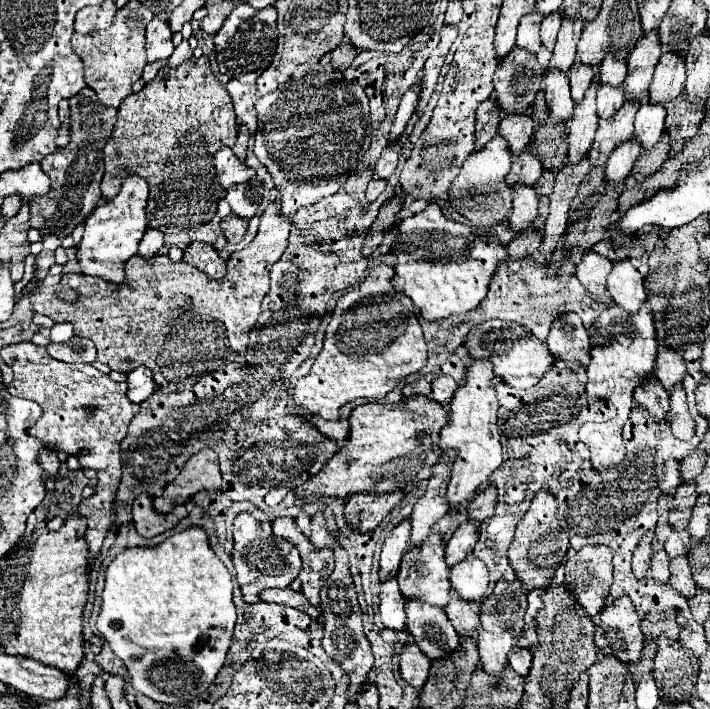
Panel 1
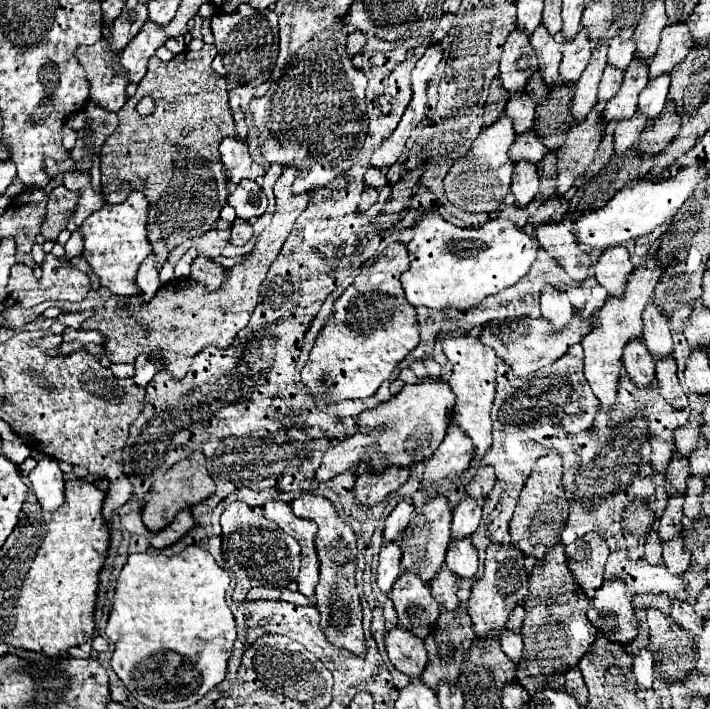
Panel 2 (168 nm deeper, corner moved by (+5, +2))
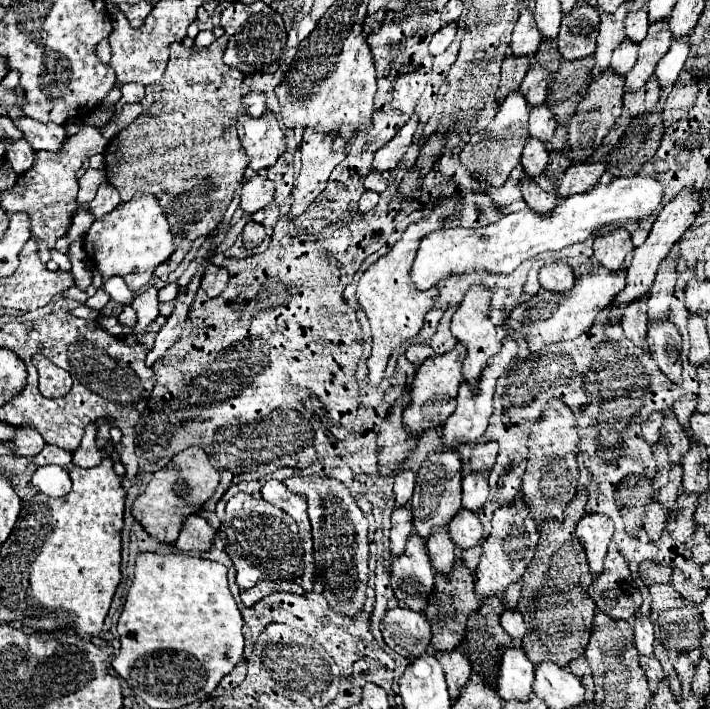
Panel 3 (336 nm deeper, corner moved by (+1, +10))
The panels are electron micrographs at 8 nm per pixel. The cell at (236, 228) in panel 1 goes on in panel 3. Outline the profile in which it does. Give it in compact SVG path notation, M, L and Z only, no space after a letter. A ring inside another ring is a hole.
M248 221L244 231L242 231L242 239L244 239L246 249L256 247L264 239L264 227L260 223L256 223L256 221Z

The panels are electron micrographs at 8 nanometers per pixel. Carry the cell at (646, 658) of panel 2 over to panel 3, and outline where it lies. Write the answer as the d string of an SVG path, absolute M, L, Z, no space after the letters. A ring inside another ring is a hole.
M636 619L634 621L634 645L640 655L652 655L654 653L654 627L648 619Z

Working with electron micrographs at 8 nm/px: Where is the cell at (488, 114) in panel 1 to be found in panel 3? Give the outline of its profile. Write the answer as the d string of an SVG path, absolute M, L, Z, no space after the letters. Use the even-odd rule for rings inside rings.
M506 57L502 63L502 79L500 79L500 89L496 93L498 103L512 91L518 91L520 81L524 79L526 71L530 67L530 59L528 57Z

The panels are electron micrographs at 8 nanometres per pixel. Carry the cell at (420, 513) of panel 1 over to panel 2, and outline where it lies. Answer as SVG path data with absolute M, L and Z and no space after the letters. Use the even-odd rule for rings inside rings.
M450 423L444 441L426 463L424 485L432 489L444 477L456 481L464 473L464 469L470 467L472 457L474 457L474 443L470 441L470 437L466 437L462 429L458 429L458 425Z

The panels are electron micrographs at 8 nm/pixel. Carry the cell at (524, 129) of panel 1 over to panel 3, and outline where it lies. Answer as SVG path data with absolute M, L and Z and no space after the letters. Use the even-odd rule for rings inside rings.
M530 69L520 85L520 91L524 93L530 107L542 105L548 91L548 75L542 69Z

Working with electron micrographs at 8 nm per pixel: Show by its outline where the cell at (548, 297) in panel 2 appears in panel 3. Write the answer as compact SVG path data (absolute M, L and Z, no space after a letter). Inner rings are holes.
M554 263L540 269L540 285L550 293L566 293L574 287L574 273L566 263Z

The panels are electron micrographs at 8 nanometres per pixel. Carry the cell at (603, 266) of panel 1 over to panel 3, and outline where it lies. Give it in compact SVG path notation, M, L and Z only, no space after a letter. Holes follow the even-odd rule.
M522 177L522 195L526 205L536 213L550 213L550 209L556 205L556 195L546 193L528 177Z

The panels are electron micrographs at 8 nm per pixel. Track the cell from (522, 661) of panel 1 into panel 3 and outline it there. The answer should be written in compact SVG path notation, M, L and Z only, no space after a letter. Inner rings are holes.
M504 611L502 617L500 617L500 621L502 621L504 631L506 631L512 639L518 641L518 639L524 637L524 633L526 633L526 625L524 625L522 615L520 615L518 611Z

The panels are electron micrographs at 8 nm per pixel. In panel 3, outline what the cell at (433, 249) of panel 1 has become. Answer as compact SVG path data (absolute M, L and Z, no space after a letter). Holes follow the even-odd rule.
M616 179L608 185L596 185L586 193L566 197L548 215L538 215L532 209L508 213L500 221L480 227L442 227L420 241L414 267L410 271L416 289L426 291L442 279L466 273L512 273L526 259L542 253L556 253L572 243L586 241L600 227L620 227L622 221L642 221L660 205L664 195L662 183L656 181L622 181Z

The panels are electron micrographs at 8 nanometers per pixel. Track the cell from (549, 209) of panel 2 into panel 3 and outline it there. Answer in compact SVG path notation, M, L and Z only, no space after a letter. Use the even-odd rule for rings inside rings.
M586 161L586 163L570 165L562 177L562 183L556 187L556 195L570 197L570 195L588 191L590 187L598 185L598 179L604 173L604 169L606 169L604 161L598 161L598 163Z

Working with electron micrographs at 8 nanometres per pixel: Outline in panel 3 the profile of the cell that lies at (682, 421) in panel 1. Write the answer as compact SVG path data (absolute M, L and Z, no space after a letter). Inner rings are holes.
M670 321L648 325L648 351L662 369L662 373L674 383L680 383L680 349L682 339L676 325L672 325Z

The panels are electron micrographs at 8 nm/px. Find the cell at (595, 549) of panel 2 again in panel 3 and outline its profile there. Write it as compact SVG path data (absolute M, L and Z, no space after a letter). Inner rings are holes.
M596 513L584 515L576 525L576 537L586 551L592 575L602 573L602 561L608 553L612 533L614 533L614 521Z

